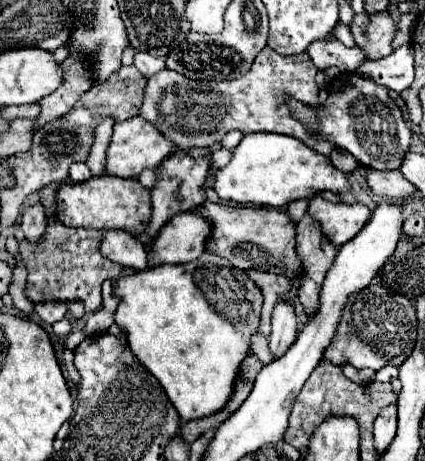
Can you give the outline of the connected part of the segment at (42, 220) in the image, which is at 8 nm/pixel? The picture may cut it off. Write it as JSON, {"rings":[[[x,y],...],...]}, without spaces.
{"rings":[[[40,202],[28,206],[26,212],[22,212],[20,228],[24,230],[28,242],[38,242],[38,238],[46,230],[46,212],[44,212],[44,206]]]}

